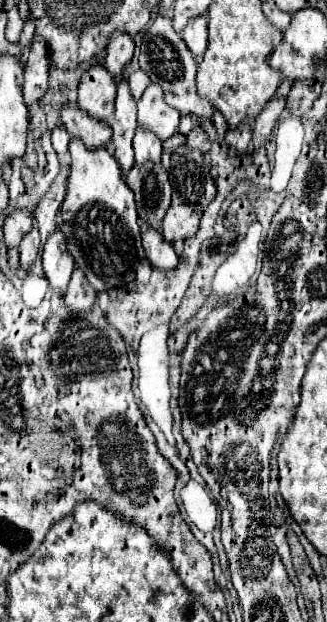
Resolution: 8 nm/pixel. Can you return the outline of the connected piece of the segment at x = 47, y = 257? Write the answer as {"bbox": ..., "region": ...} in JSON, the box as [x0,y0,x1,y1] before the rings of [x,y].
{"bbox":[41,229,75,295],"region":[[[59,229],[55,231],[55,235],[51,235],[51,239],[47,239],[41,259],[43,259],[45,279],[49,281],[51,289],[63,295],[67,291],[75,263],[67,255],[67,245],[65,245],[63,233]]]}

